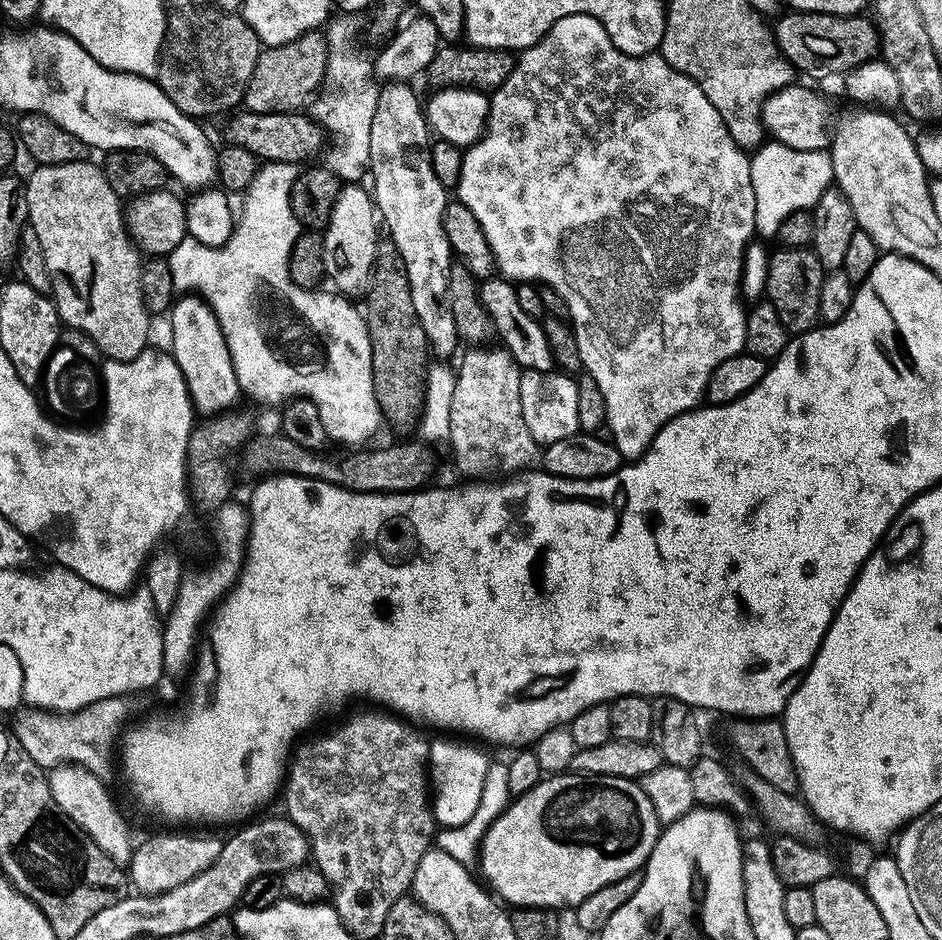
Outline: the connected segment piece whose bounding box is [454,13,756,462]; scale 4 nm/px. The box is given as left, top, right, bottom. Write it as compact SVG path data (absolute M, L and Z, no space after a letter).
M583 13L566 15L564 18L556 20L554 26L547 31L538 43L521 51L521 54L517 57L516 67L507 76L506 82L496 88L496 91L491 93L489 97L485 134L464 152L462 174L454 192L455 195L460 195L457 196L459 203L466 205L470 210L470 214L474 214L474 218L478 218L478 224L482 226L482 230L490 242L492 253L496 259L496 267L503 279L513 282L531 281L537 285L548 285L562 296L563 302L569 308L569 321L576 330L578 354L580 355L583 371L593 376L594 381L598 384L598 389L602 392L602 398L605 399L605 421L610 426L610 430L614 430L612 443L615 444L616 449L620 451L620 455L625 461L631 462L640 459L642 453L650 446L652 439L658 434L658 430L662 430L662 426L666 426L666 422L670 422L675 416L680 416L684 412L690 412L693 408L697 407L705 399L708 391L708 383L710 382L710 374L714 374L714 370L718 366L722 366L722 362L726 362L726 358L734 358L739 352L744 351L746 308L745 305L740 305L740 300L742 301L744 251L747 250L749 244L753 243L754 233L756 231L755 194L754 186L751 185L749 153L736 145L734 138L725 126L724 119L718 114L718 110L708 100L706 94L703 92L703 88L698 86L696 80L682 74L673 67L669 59L666 59L659 53L655 52L642 56L632 56L622 53L622 51L619 51L614 46L604 26L602 26L596 17Z

